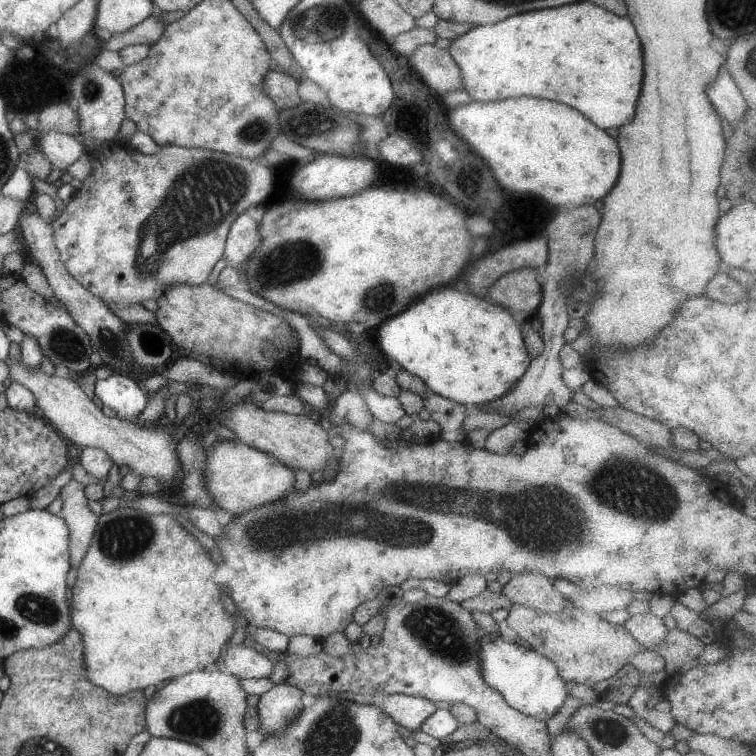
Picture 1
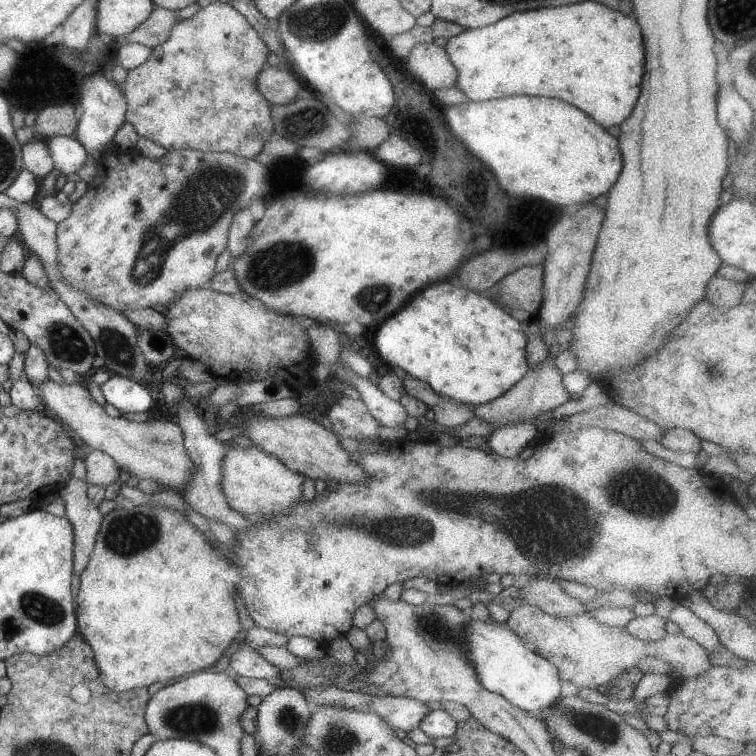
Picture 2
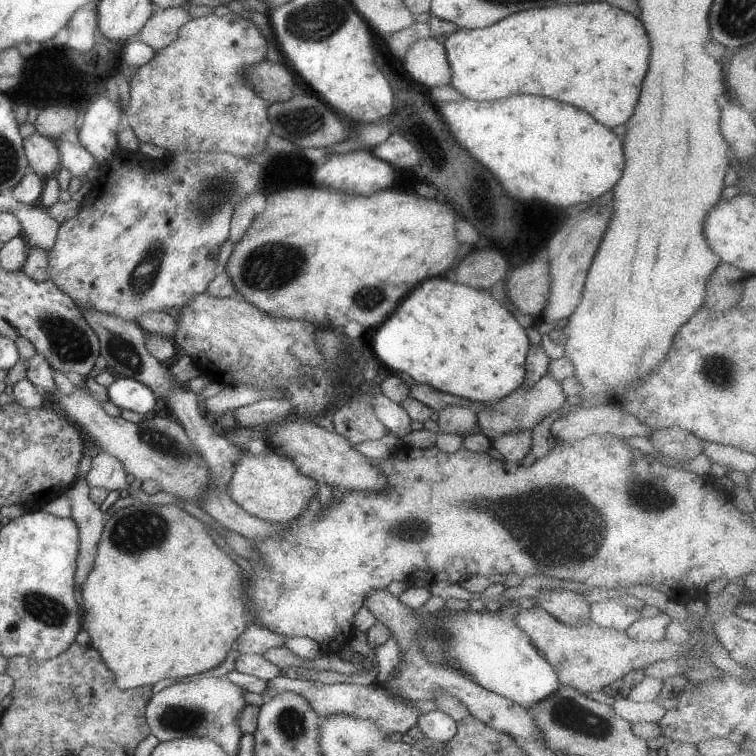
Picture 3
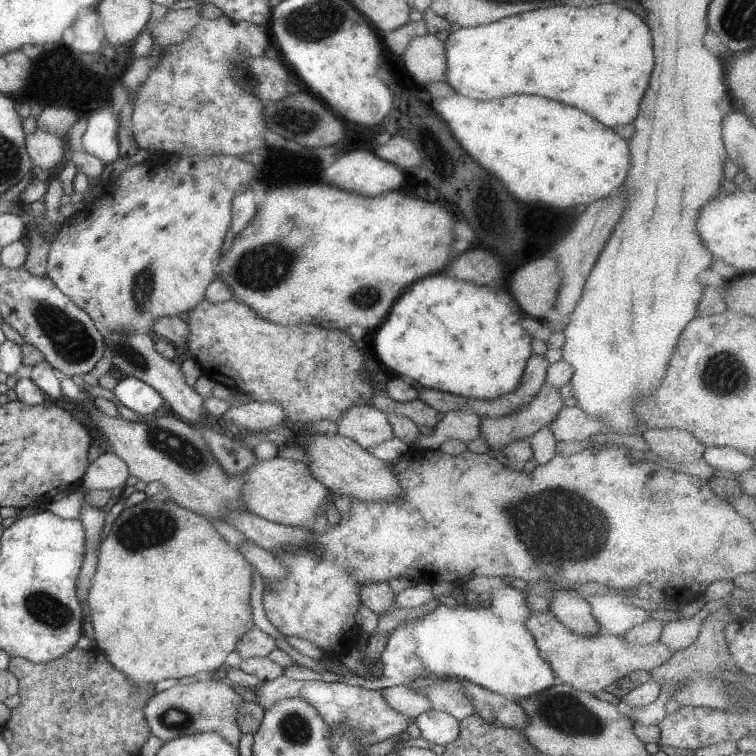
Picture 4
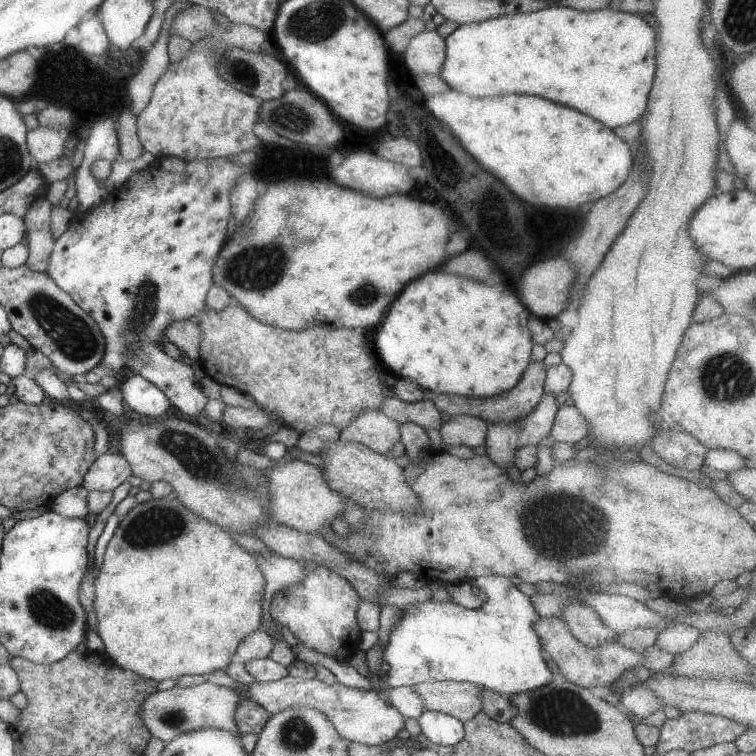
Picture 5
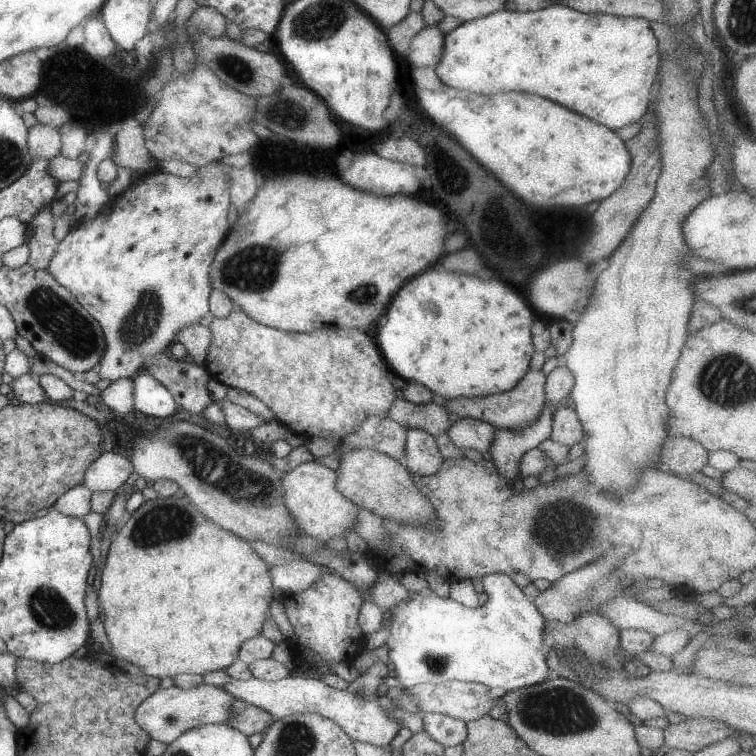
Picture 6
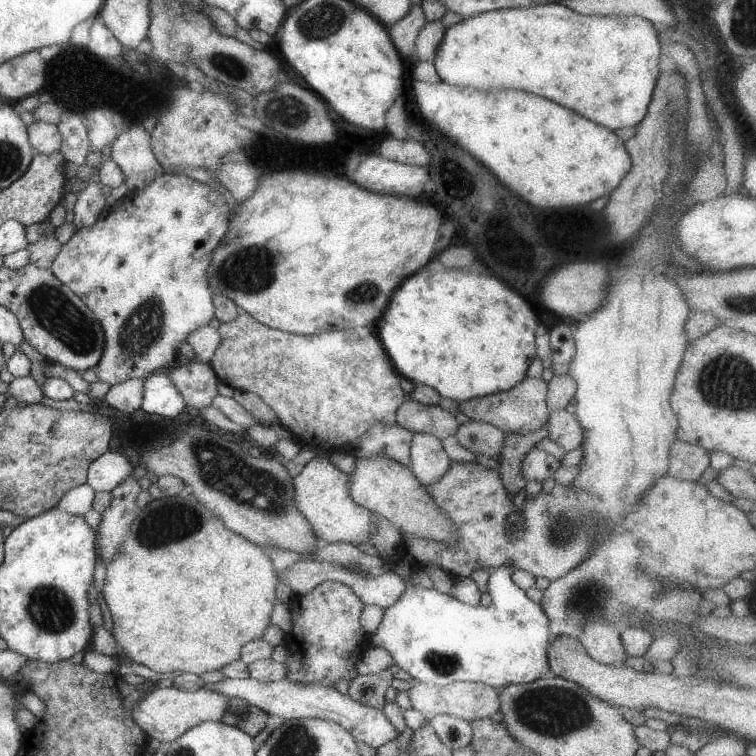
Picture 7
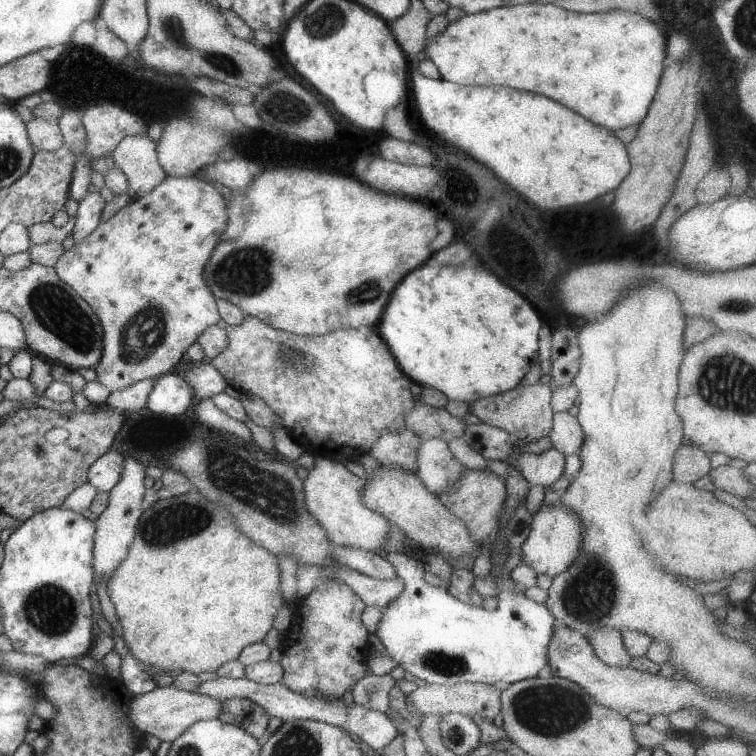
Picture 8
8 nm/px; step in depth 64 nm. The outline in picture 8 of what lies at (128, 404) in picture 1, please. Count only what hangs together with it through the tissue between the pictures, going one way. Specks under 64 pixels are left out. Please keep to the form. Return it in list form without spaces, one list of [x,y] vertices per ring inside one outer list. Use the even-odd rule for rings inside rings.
[[[166,373],[157,378],[149,394],[148,408],[162,415],[178,416],[194,403],[193,390],[178,374]]]

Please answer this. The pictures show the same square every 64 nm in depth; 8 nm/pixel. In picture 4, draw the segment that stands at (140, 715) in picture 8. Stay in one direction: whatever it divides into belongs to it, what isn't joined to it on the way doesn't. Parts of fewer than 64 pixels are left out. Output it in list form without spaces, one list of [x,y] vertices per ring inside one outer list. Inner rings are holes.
[[[216,678],[187,685],[178,683],[165,691],[155,692],[144,707],[144,716],[151,734],[165,743],[179,736],[210,731],[222,735],[236,747],[243,733],[237,723],[237,712],[243,702],[234,685]]]

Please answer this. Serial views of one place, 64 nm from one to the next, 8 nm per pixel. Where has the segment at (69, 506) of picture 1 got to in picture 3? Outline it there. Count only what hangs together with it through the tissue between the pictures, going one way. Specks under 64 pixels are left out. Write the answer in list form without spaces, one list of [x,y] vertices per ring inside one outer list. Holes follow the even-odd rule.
[[[76,478],[72,488],[67,491],[71,500],[71,516],[79,528],[79,551],[75,586],[82,588],[87,576],[94,568],[97,546],[105,525],[104,512],[89,495],[91,486],[84,480]]]

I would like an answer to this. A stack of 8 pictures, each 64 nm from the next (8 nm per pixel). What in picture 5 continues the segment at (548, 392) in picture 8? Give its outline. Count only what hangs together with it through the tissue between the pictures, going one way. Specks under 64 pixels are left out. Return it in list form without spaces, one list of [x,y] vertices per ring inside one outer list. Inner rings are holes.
[[[531,361],[520,380],[512,388],[506,392],[501,392],[498,396],[478,398],[442,393],[434,396],[432,402],[444,416],[446,414],[451,417],[466,415],[482,419],[487,423],[511,423],[529,415],[534,410],[534,407],[539,403],[541,396],[545,392],[543,386],[546,375],[547,370],[543,362]]]

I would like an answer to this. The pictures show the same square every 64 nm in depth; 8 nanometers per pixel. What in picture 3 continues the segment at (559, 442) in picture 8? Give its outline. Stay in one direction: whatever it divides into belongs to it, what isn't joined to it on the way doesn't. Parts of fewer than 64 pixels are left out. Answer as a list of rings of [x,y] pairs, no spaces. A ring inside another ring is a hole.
[[[606,406],[603,407],[580,407],[572,409],[564,413],[558,420],[555,420],[551,426],[551,433],[560,441],[574,442],[586,438],[591,434],[606,433],[617,436],[619,438],[629,438],[631,436],[646,436],[654,429],[641,423],[633,414],[621,412],[618,407]]]

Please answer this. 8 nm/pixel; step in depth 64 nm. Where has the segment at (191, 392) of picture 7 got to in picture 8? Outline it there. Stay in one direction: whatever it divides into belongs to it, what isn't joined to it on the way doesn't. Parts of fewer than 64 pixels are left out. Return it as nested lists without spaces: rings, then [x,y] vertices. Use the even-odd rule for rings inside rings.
[[[196,362],[183,379],[192,387],[194,403],[224,392],[229,385],[211,362]]]

